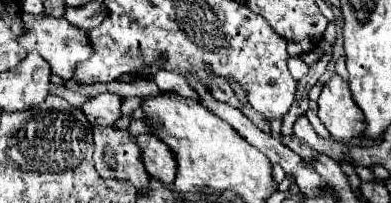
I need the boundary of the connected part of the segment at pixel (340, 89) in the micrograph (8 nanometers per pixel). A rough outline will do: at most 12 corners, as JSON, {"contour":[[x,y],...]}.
{"contour":[[341,76],[317,100],[319,118],[337,142],[359,138],[363,112]]}

